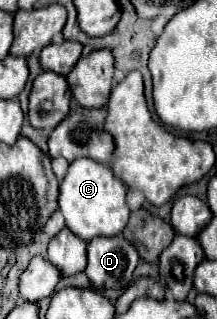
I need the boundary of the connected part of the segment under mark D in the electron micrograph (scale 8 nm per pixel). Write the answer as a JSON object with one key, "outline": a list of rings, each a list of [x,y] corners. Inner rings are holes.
{"outline":[[[99,236],[87,246],[85,274],[97,290],[127,288],[139,264],[139,252],[123,236]]]}

